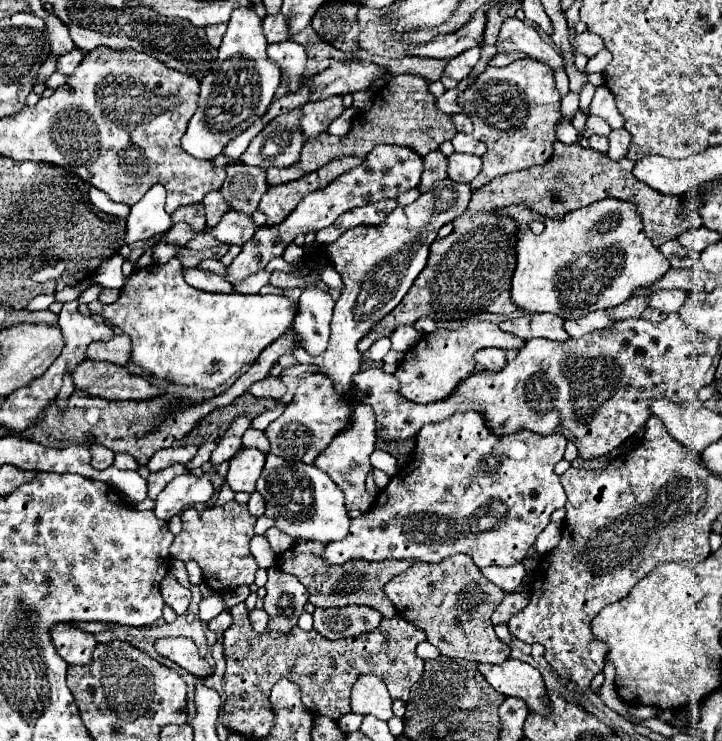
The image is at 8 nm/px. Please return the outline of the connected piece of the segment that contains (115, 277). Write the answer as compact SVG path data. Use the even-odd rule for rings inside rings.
M117 252L109 260L105 260L93 276L95 284L103 284L107 288L123 288L123 272L121 272L123 256Z

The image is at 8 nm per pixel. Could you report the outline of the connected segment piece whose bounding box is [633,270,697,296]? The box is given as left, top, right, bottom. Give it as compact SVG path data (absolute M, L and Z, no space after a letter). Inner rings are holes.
M669 270L665 272L657 282L653 282L651 286L647 288L639 288L633 292L633 296L647 296L647 294L653 294L657 290L669 290L669 288L681 288L681 290L689 290L689 292L695 292L697 288L695 286L687 286L687 270Z

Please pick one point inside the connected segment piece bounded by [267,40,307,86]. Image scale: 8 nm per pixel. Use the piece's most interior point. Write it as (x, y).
(291, 57)

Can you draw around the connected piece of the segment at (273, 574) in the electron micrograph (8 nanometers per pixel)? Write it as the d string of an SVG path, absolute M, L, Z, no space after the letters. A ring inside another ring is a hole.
M269 568L267 572L267 596L263 598L263 608L269 616L267 626L269 630L287 634L303 614L303 606L307 602L307 588L299 580L295 580L295 576L289 576L277 568Z

